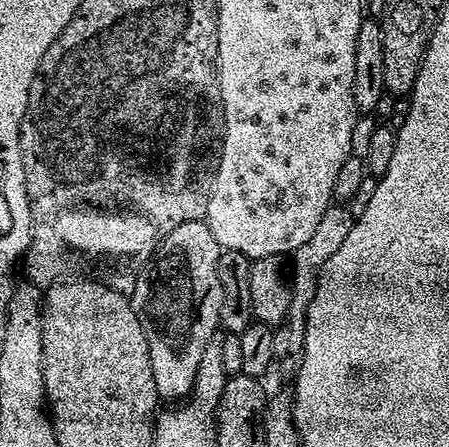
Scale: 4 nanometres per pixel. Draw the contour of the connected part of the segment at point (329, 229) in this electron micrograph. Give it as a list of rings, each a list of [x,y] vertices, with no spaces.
[[[332,204],[323,214],[322,221],[319,222],[318,229],[312,234],[311,238],[303,245],[296,248],[291,254],[289,260],[290,288],[292,290],[291,306],[288,308],[288,318],[285,323],[286,330],[291,332],[292,342],[284,346],[279,346],[274,352],[276,359],[289,360],[294,357],[300,357],[304,353],[306,338],[306,316],[307,310],[310,309],[311,299],[315,296],[317,289],[317,279],[320,276],[321,268],[327,258],[339,250],[340,244],[344,243],[351,232],[355,216],[349,212],[346,205]]]

